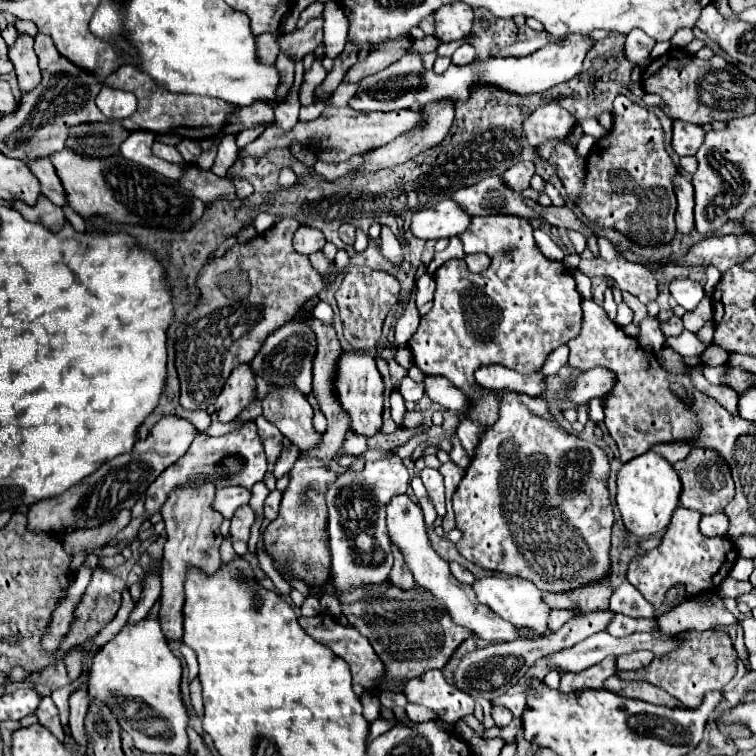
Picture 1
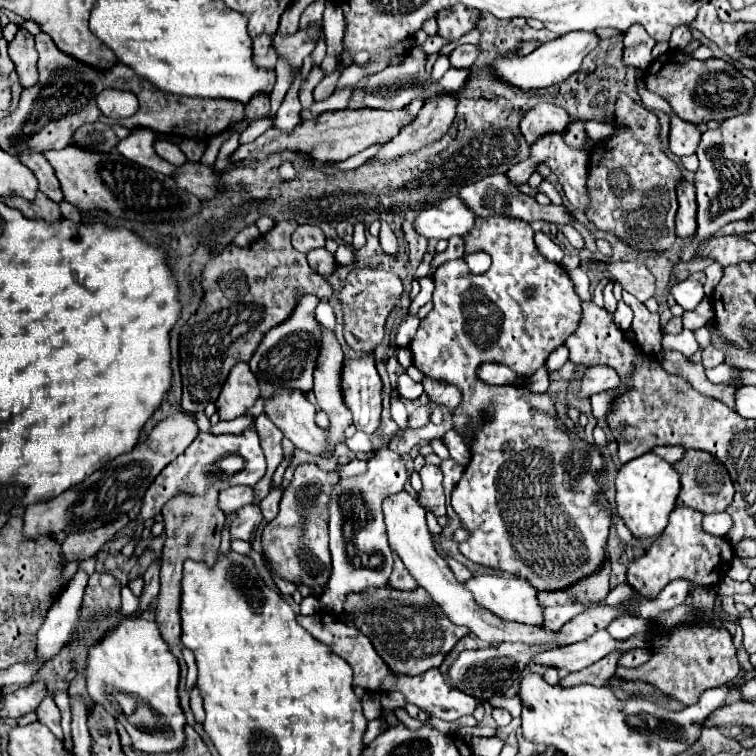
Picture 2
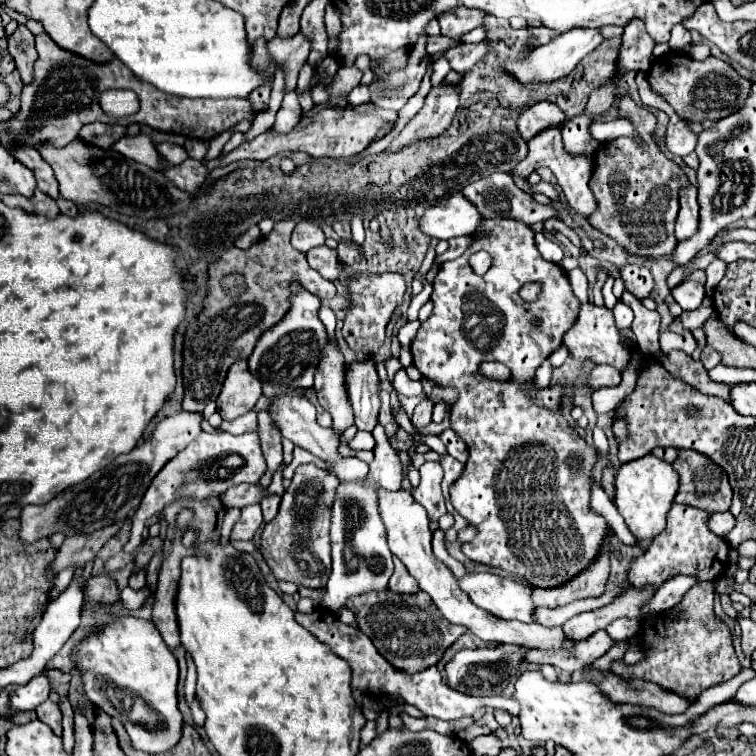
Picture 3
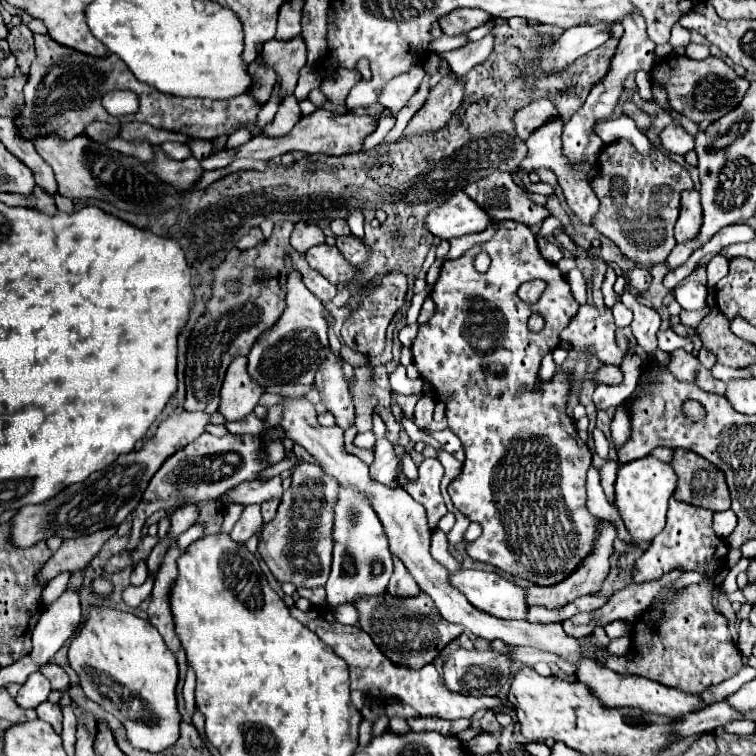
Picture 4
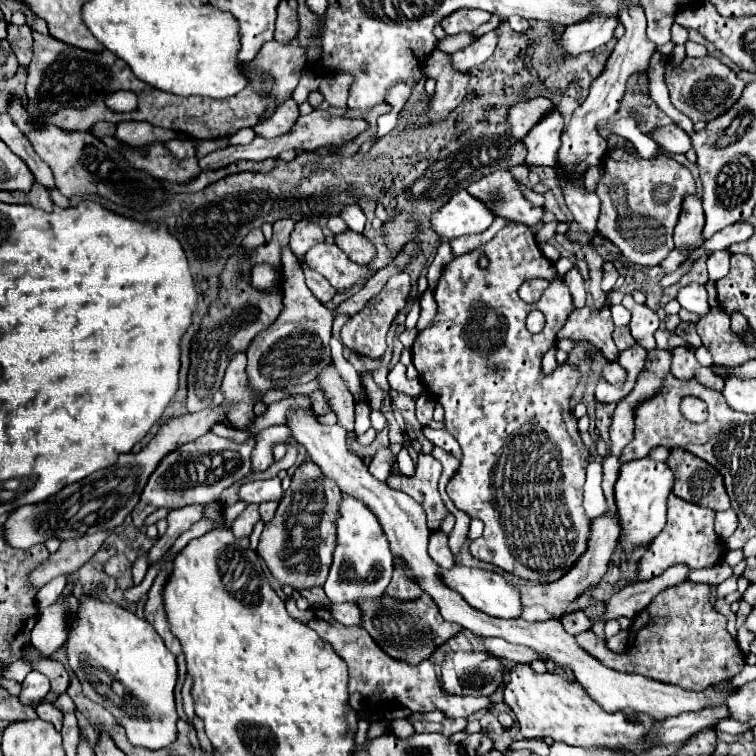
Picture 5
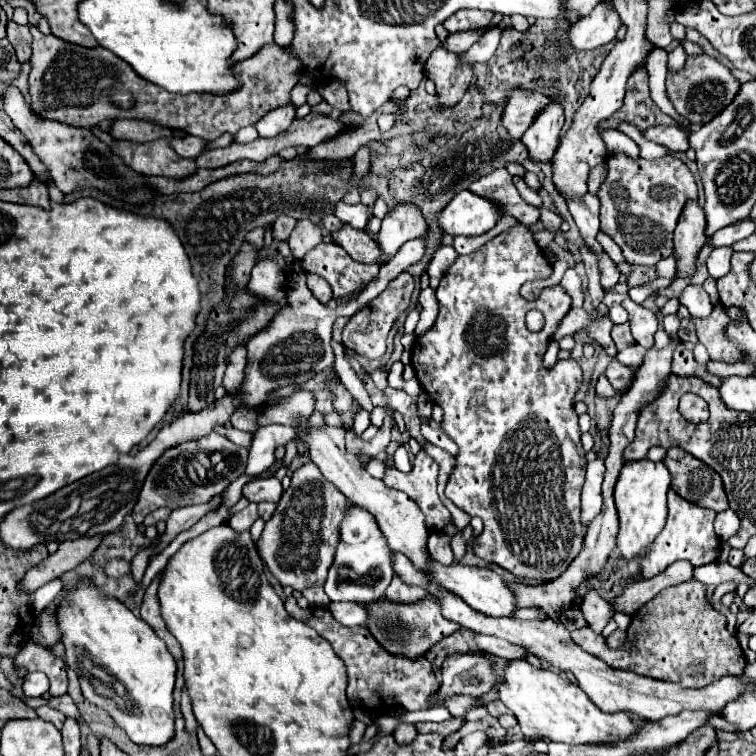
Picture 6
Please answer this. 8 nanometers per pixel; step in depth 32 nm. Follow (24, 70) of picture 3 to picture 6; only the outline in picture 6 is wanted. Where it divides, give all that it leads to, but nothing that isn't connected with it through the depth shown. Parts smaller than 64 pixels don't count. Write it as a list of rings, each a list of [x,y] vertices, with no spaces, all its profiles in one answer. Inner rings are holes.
[[[8,20],[8,36],[10,44],[14,46],[16,50],[16,56],[20,62],[26,62],[30,60],[30,44],[32,44],[32,36],[30,36],[30,30],[28,26],[20,26],[16,24],[14,20]]]

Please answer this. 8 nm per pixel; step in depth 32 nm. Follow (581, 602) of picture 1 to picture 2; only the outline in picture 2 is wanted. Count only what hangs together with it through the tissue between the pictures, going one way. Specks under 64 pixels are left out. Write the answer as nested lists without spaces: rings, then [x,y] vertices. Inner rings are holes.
[[[606,558],[604,564],[600,564],[600,572],[592,572],[592,576],[584,576],[580,584],[572,584],[572,588],[564,588],[560,592],[538,592],[540,606],[562,606],[570,602],[600,602],[608,590],[610,578],[610,560]]]

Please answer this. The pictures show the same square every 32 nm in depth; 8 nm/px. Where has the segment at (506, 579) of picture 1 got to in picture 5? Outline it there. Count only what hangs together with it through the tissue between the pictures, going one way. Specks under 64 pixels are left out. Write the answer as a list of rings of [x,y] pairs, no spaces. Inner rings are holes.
[[[456,564],[454,568],[448,568],[448,570],[440,568],[440,580],[444,580],[444,584],[448,588],[452,588],[460,596],[464,596],[464,600],[472,608],[476,608],[488,616],[496,616],[496,618],[518,618],[520,616],[520,610],[522,610],[520,594],[512,584],[508,584],[502,578],[502,574],[496,574],[490,570],[480,570],[480,568],[466,568],[466,566]]]

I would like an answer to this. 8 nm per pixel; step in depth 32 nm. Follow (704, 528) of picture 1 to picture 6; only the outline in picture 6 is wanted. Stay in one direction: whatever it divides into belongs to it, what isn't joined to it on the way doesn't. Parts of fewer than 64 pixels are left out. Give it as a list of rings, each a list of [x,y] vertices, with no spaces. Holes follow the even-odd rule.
[[[728,508],[728,510],[716,514],[714,528],[716,528],[716,534],[718,534],[720,540],[728,540],[728,538],[732,538],[740,530],[740,520],[738,520],[736,512],[732,512]]]

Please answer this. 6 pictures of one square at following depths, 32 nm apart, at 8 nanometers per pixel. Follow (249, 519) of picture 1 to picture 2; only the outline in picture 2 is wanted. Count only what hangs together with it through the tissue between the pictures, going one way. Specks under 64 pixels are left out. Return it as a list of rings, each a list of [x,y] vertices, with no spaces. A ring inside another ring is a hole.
[[[244,506],[238,510],[238,518],[232,522],[232,540],[250,540],[252,532],[260,524],[260,508],[258,506]]]

